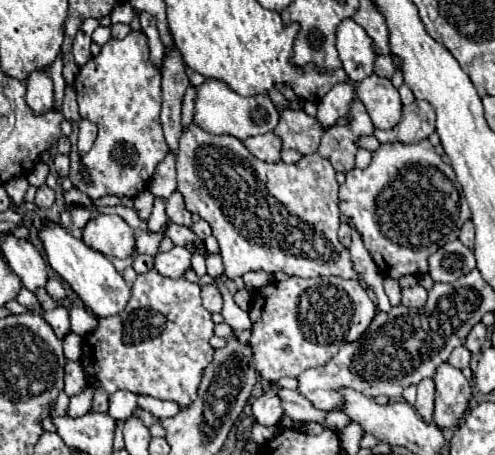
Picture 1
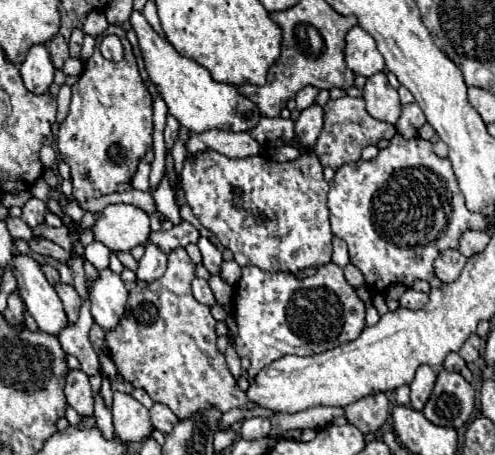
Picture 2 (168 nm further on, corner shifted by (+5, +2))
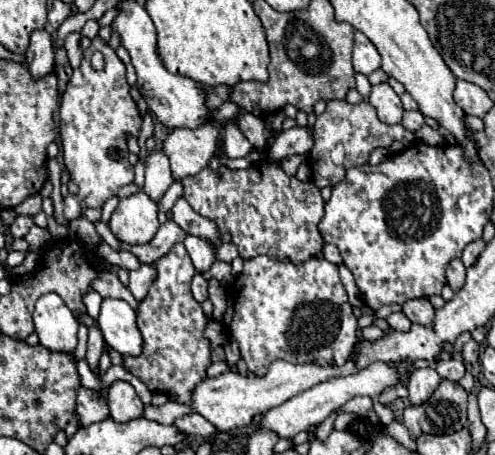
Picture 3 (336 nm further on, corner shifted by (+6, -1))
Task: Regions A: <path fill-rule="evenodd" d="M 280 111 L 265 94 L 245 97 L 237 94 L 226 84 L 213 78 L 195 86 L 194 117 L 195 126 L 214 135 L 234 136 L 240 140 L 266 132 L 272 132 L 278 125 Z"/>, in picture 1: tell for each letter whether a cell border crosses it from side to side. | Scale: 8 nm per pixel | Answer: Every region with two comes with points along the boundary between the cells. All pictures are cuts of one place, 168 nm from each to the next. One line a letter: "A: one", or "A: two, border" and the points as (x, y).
A: one

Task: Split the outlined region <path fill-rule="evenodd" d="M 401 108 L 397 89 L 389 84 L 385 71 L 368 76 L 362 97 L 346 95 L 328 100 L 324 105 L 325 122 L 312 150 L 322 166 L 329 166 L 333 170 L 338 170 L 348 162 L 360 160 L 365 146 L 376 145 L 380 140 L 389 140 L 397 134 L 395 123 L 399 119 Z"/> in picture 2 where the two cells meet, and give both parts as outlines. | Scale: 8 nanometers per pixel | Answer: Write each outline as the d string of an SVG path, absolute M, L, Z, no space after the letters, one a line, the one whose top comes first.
M385 71L367 77L362 97L367 112L375 120L393 125L397 123L402 105L397 89L389 84Z
M346 95L342 98L331 99L324 105L323 110L325 110L325 122L312 150L317 154L322 166L329 166L333 170L338 170L348 162L360 160L365 146L376 145L380 140L389 140L397 134L395 125L380 122L369 115L363 97Z

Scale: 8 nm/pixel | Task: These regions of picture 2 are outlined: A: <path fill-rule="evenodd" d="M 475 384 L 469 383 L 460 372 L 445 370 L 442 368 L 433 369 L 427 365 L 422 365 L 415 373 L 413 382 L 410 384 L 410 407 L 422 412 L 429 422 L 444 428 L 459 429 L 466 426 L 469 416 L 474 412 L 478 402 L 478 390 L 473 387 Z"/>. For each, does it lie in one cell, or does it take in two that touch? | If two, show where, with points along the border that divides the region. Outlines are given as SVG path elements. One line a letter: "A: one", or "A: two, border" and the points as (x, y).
A: two, border (437, 370), (432, 391), (422, 411)

